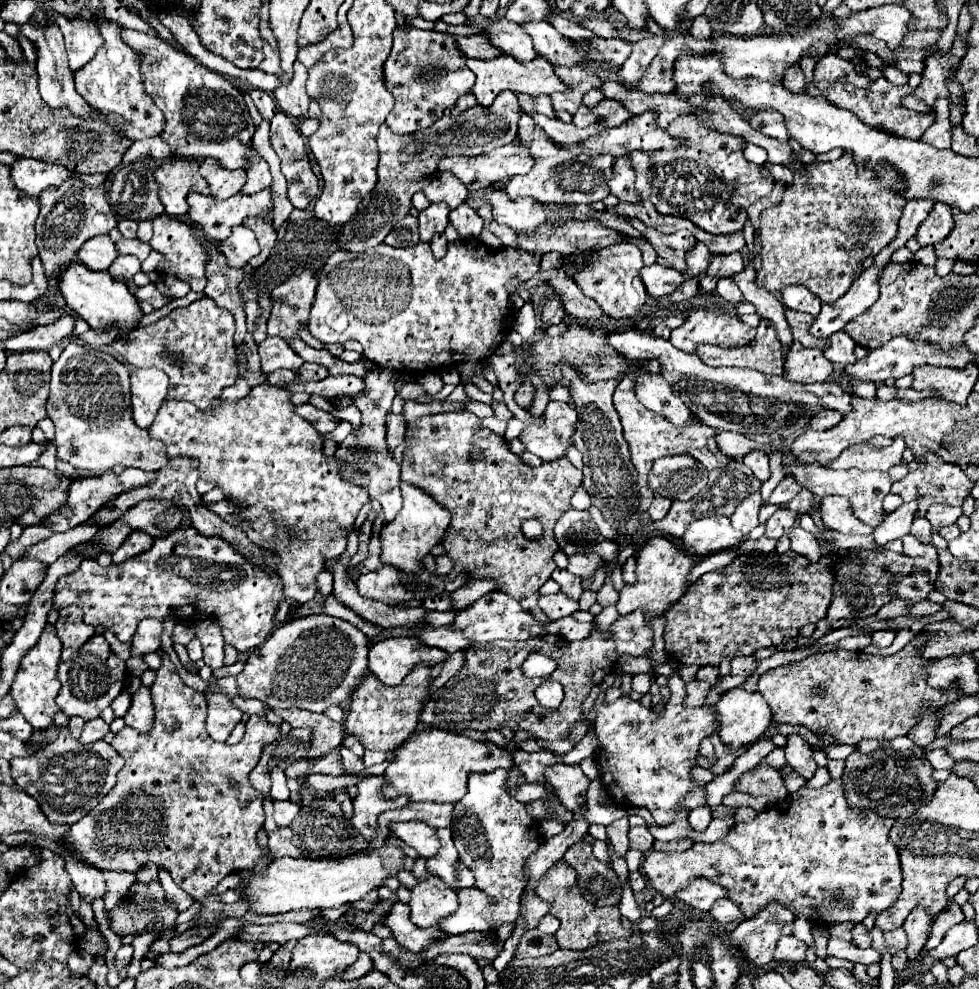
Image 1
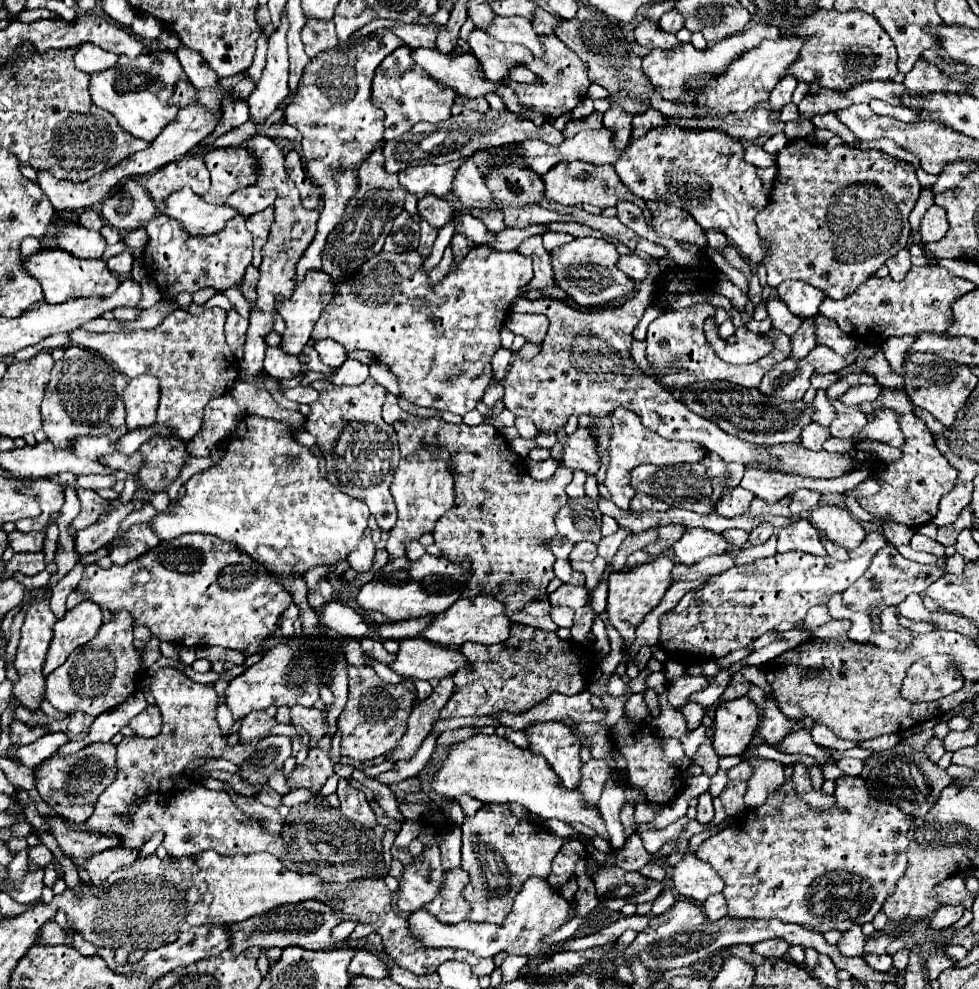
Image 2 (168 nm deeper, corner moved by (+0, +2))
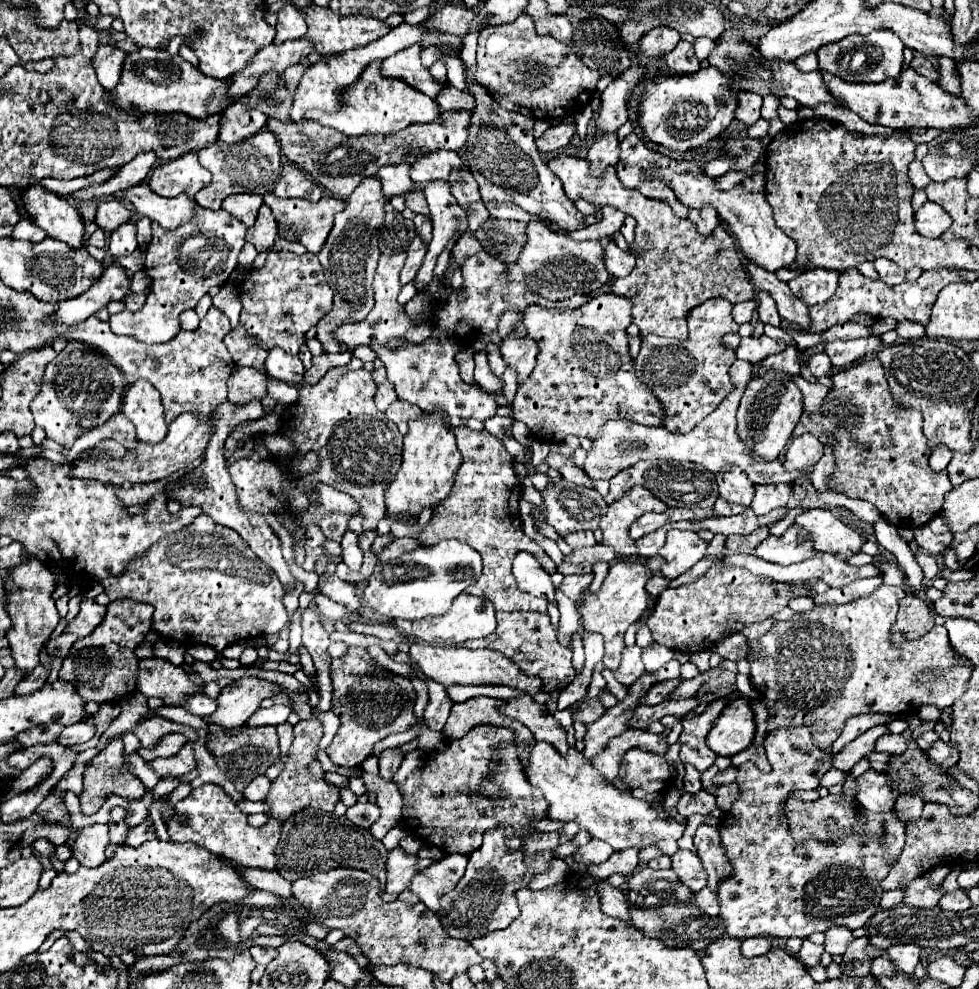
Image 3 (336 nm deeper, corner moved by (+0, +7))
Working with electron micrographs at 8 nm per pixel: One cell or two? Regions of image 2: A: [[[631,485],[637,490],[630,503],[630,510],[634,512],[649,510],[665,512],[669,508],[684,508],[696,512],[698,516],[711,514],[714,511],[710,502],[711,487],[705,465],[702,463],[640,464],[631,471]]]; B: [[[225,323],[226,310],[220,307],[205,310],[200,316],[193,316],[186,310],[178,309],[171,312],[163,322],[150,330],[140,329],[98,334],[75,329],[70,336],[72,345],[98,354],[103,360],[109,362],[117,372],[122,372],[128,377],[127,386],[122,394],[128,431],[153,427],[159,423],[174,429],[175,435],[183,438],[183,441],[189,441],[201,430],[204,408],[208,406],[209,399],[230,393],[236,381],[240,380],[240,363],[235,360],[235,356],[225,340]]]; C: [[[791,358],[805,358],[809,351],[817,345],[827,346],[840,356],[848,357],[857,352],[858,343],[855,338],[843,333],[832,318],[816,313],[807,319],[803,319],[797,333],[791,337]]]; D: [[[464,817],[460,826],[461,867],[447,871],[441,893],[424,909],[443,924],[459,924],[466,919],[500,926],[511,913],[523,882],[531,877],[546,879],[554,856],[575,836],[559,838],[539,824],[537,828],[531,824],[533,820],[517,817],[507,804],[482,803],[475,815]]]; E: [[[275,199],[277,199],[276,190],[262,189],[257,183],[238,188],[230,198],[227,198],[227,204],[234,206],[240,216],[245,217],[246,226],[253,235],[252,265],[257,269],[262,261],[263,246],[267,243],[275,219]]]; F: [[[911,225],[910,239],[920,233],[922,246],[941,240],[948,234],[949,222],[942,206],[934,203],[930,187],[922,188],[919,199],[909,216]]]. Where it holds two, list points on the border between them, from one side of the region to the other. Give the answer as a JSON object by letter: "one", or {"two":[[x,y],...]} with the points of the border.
{"A":{"two":[[637,491],[649,493],[664,501],[670,507]]},"B":{"two":[[128,379],[141,373],[151,373],[158,380],[159,399],[155,415],[156,422]]},"C":{"two":[[819,314],[814,322],[816,325],[816,342],[818,344]]},"D":{"two":[[460,869],[469,878],[463,891],[463,897],[470,905],[466,919]]},"E":{"two":[[273,205],[271,204],[265,209],[251,213],[246,219]]},"F":{"two":[[934,203],[920,218],[920,232]]}}

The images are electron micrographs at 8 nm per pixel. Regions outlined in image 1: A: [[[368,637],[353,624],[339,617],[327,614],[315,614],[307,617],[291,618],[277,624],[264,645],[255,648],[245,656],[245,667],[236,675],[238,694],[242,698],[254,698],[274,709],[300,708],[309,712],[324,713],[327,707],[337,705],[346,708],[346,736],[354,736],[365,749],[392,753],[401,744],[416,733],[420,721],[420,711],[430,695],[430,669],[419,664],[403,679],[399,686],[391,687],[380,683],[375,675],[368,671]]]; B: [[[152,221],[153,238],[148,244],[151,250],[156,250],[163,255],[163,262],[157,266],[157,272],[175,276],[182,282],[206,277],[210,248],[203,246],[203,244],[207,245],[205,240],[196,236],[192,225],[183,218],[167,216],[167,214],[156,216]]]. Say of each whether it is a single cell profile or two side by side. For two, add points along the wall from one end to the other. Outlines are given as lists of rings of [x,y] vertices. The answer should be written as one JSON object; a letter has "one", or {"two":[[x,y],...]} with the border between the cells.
{"A":{"two":[[368,671],[350,694],[346,708]]},"B":"one"}

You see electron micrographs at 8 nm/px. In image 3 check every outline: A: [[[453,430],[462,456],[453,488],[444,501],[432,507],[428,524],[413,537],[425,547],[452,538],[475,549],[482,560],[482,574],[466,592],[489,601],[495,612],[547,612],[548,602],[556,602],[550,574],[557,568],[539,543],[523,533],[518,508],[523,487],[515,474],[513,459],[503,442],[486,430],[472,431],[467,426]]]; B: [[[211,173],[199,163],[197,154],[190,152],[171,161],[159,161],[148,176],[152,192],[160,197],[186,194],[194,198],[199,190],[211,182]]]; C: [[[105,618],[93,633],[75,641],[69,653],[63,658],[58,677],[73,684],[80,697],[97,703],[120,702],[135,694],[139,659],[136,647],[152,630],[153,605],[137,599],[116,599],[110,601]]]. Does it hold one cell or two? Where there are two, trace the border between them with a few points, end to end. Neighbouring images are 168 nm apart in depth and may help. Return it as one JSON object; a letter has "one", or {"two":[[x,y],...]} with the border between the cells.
{"A":{"two":[[549,574],[526,550],[522,550],[511,562],[511,571],[517,586],[548,601]]},"B":"one","C":"one"}

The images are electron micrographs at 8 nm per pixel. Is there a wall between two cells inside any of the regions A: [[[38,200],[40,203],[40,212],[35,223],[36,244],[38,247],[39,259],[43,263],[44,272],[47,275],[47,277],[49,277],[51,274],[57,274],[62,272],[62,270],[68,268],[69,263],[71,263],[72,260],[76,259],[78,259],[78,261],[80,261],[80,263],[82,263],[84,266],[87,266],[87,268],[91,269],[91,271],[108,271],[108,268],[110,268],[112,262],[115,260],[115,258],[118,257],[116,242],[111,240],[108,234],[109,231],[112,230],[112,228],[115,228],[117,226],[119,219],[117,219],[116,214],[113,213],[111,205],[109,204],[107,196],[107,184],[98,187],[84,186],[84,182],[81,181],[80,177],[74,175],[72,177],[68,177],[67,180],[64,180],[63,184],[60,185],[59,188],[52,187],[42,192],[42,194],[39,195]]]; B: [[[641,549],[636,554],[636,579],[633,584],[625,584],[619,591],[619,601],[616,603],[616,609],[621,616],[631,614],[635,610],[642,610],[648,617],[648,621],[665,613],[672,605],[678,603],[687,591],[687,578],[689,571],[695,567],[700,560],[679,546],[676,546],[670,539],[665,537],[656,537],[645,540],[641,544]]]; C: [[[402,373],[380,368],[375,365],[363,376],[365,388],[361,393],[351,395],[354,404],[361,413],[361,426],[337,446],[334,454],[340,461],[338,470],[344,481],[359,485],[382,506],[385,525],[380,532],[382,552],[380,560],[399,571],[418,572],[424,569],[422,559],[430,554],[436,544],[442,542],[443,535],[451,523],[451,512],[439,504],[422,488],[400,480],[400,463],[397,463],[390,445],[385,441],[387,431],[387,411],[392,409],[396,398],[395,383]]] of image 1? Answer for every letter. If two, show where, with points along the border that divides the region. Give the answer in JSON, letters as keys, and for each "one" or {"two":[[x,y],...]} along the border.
{"A":{"two":[[107,235],[98,234],[90,238],[76,252],[77,258]]},"B":"one","C":{"two":[[402,481],[399,484],[401,495],[400,510],[392,520],[385,523]]}}

